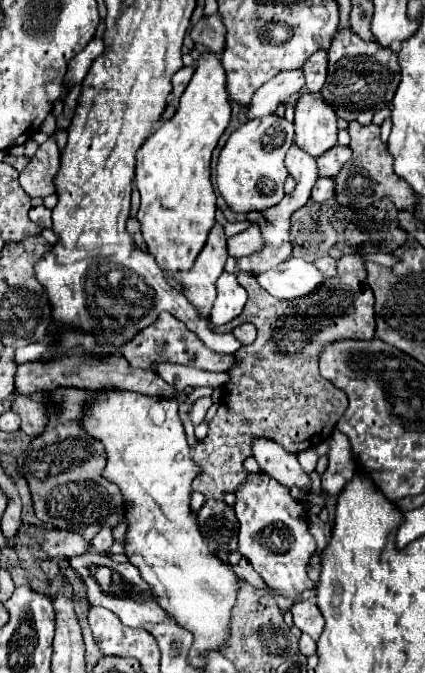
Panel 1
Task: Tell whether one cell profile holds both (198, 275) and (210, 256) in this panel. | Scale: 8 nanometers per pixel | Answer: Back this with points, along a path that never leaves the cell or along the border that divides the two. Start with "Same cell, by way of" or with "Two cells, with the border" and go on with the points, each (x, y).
Same cell, by way of (200, 265)

